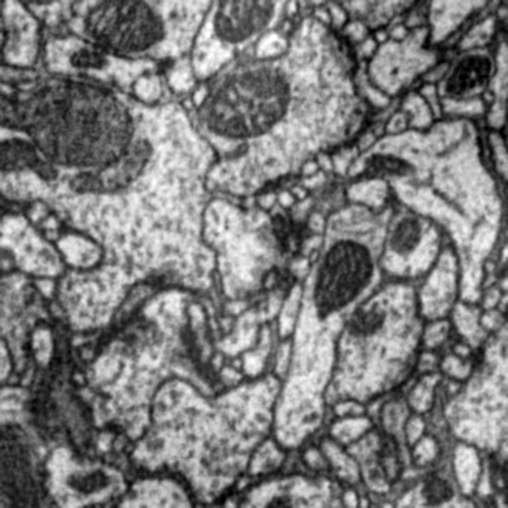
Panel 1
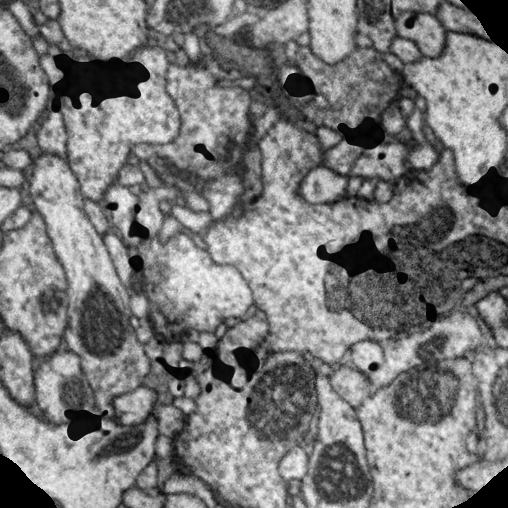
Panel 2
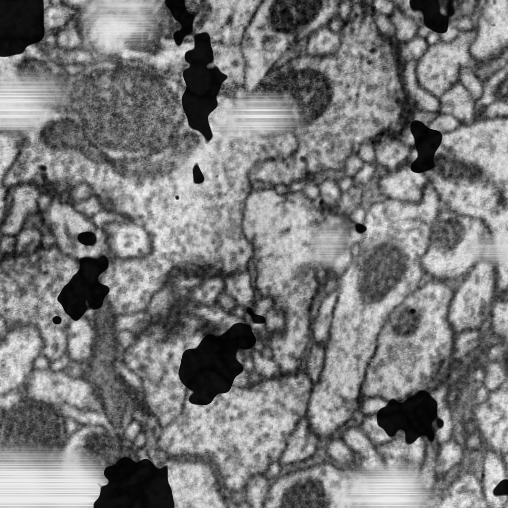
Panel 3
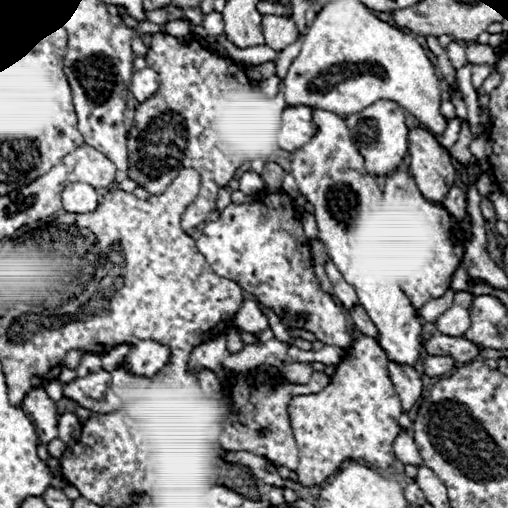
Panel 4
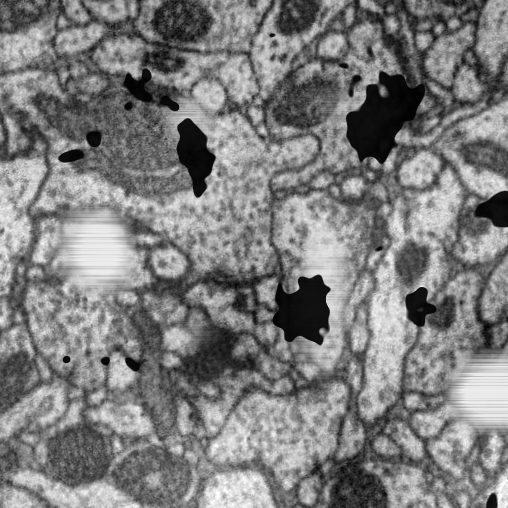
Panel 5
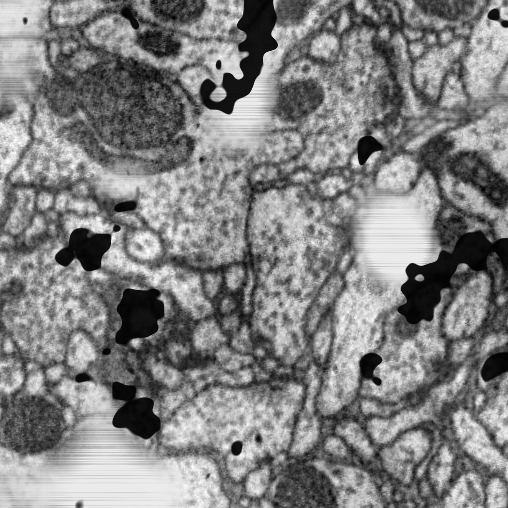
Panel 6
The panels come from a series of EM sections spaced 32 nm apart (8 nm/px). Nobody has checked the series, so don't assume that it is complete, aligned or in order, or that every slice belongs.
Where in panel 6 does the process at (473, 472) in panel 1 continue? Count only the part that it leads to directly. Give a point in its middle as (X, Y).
(498, 495)

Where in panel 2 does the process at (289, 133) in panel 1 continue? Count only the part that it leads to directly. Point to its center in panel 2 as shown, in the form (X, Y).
(244, 423)

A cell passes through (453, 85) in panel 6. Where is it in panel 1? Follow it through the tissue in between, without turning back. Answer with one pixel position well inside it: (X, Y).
(421, 116)

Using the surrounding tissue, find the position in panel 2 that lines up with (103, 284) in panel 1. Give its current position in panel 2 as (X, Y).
(287, 173)

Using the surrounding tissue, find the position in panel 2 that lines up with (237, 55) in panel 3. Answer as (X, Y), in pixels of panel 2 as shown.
(350, 399)

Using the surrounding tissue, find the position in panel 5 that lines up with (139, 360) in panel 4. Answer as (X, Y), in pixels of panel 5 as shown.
(155, 258)

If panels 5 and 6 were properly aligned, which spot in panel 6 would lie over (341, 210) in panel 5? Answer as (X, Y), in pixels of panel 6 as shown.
(317, 209)

